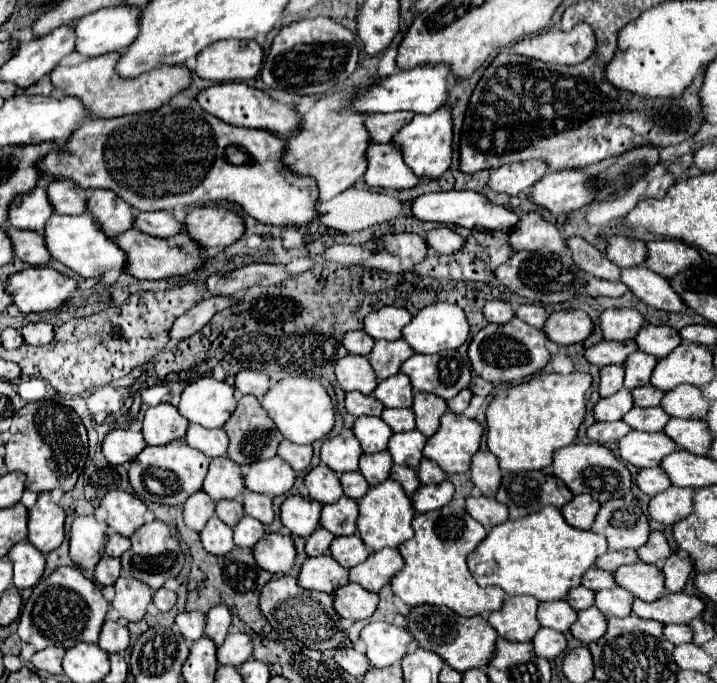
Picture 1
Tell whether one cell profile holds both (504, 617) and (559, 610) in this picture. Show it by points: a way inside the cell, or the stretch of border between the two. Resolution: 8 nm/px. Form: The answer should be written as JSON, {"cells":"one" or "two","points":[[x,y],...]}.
{"cells":"two","points":[[540,601],[537,610],[537,618],[539,624],[542,627]]}

